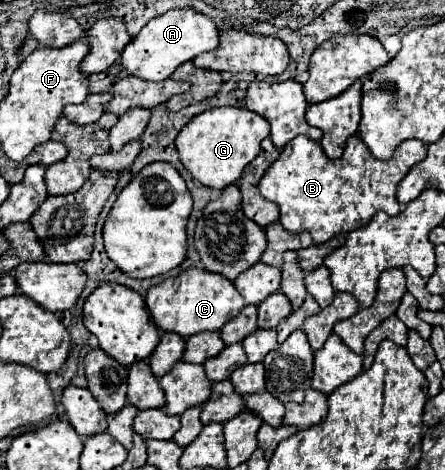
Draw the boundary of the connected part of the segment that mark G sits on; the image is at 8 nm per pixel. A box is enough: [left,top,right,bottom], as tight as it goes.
[177,108,269,190]

